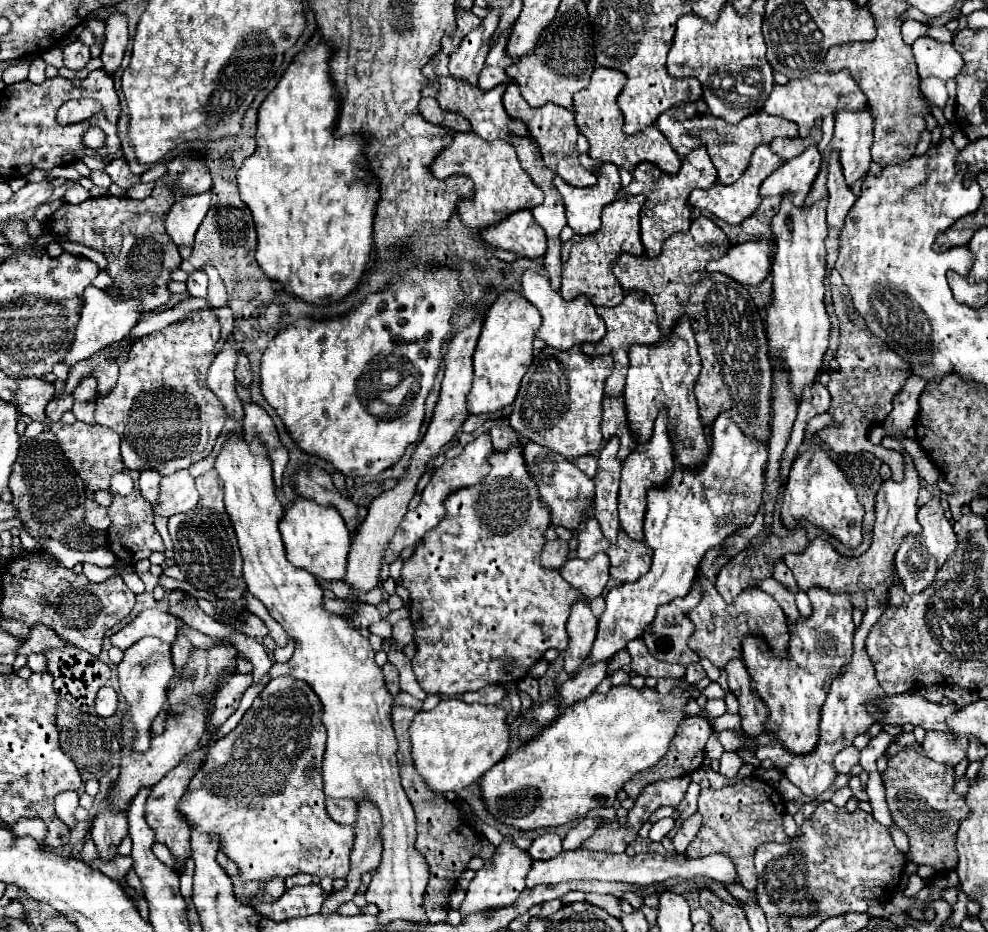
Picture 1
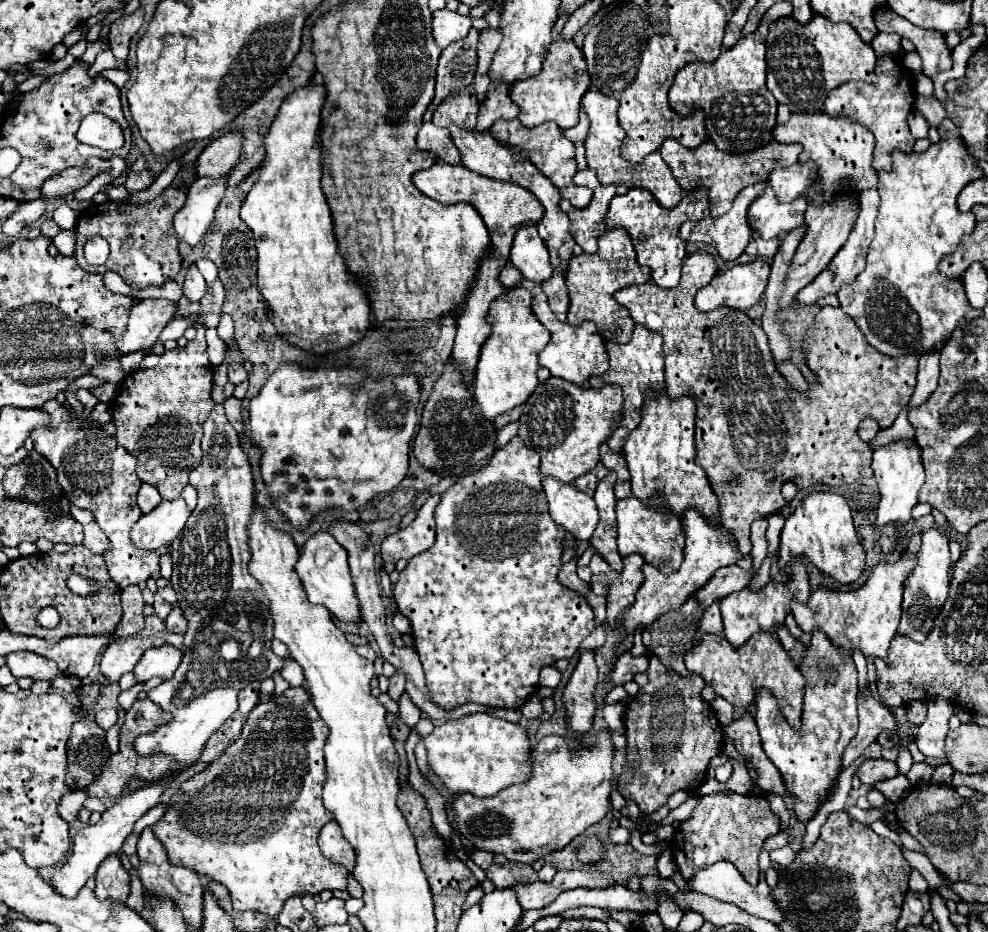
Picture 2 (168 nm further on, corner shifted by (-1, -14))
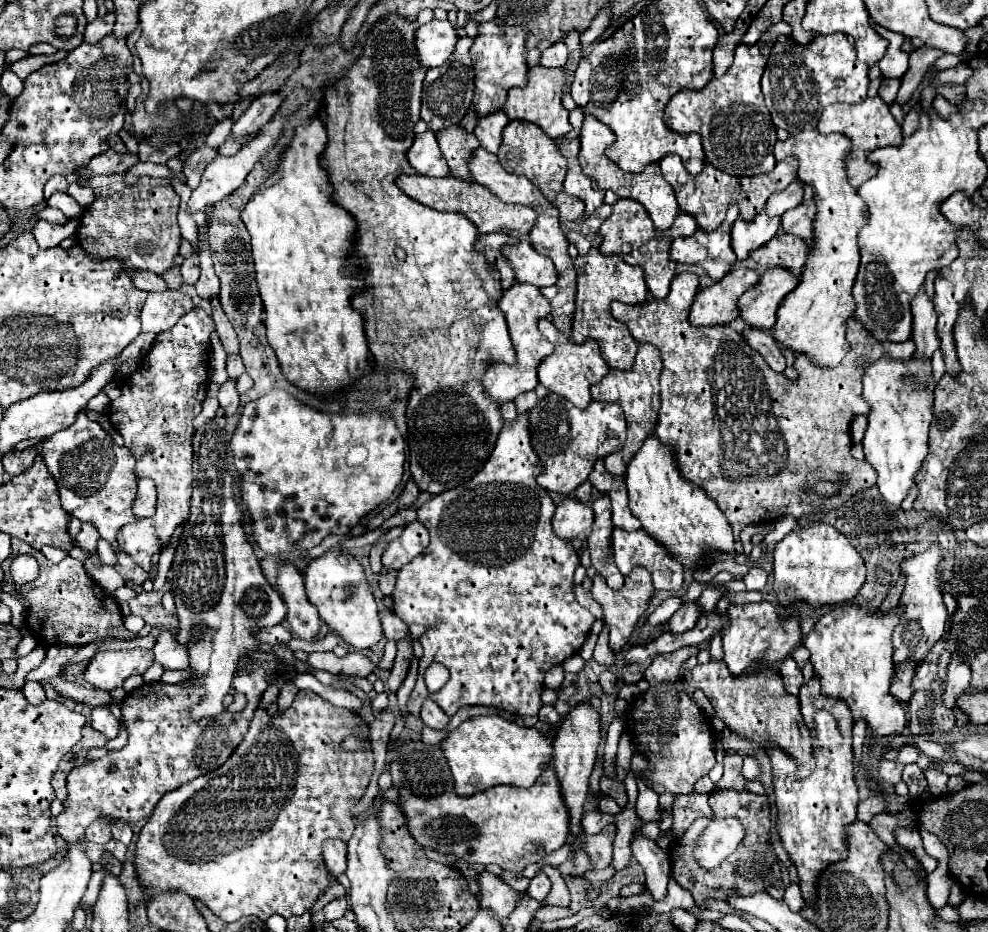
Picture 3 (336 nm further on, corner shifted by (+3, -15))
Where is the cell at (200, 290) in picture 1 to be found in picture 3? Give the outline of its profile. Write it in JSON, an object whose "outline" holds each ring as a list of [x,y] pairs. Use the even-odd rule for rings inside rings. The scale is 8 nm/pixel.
{"outline":[[[191,253],[191,257],[187,257],[181,263],[181,275],[183,275],[185,283],[189,283],[189,285],[197,283],[197,279],[199,279],[199,259],[197,259],[195,253]]]}

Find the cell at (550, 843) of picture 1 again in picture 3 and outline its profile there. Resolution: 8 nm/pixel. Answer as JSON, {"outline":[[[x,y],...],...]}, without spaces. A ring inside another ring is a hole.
{"outline":[[[537,871],[535,877],[531,879],[529,887],[527,887],[527,895],[529,895],[531,899],[537,899],[539,903],[543,903],[543,899],[545,899],[547,893],[549,893],[549,889],[551,889],[551,881],[547,879],[545,873]]]}

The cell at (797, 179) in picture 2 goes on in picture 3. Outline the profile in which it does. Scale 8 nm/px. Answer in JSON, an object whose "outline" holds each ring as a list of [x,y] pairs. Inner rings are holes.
{"outline":[[[795,181],[795,183],[791,183],[791,187],[787,187],[787,191],[771,195],[771,199],[767,201],[765,213],[769,217],[781,217],[785,211],[789,211],[801,203],[803,203],[803,183]]]}

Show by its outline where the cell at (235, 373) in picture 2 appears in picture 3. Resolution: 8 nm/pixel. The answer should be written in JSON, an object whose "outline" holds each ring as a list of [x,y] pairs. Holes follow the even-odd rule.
{"outline":[[[211,295],[211,309],[213,309],[213,321],[215,321],[215,329],[221,337],[221,343],[225,347],[227,353],[237,353],[239,351],[239,341],[237,341],[237,335],[235,335],[235,329],[233,325],[229,323],[229,319],[225,317],[223,309],[221,309],[221,303],[219,303],[219,295]]]}

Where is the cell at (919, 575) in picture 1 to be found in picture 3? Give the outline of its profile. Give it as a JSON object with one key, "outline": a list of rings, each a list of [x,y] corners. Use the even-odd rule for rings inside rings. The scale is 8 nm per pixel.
{"outline":[[[933,545],[929,547],[929,551],[915,555],[911,559],[905,559],[901,563],[901,575],[905,575],[905,585],[903,585],[903,595],[899,599],[899,605],[903,605],[905,611],[901,613],[901,623],[895,627],[895,633],[893,633],[895,665],[901,665],[905,661],[913,661],[915,665],[919,665],[945,631],[947,609],[945,609],[943,595],[937,587],[937,577],[935,577],[939,561],[941,561],[939,547]]]}

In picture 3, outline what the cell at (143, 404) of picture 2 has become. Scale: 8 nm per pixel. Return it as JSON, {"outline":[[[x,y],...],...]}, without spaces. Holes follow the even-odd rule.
{"outline":[[[201,307],[191,309],[187,315],[171,327],[171,331],[163,331],[157,335],[153,341],[151,349],[143,355],[141,365],[137,371],[123,381],[121,395],[111,401],[109,405],[109,419],[117,427],[117,431],[125,439],[125,447],[133,453],[135,457],[135,475],[137,477],[149,477],[157,485],[157,513],[153,517],[155,531],[161,541],[161,549],[169,545],[169,539],[175,531],[175,527],[187,519],[189,515],[189,499],[191,499],[191,487],[193,487],[193,419],[201,413],[201,403],[207,395],[207,385],[209,385],[209,335],[215,329],[211,315],[207,315]]]}

